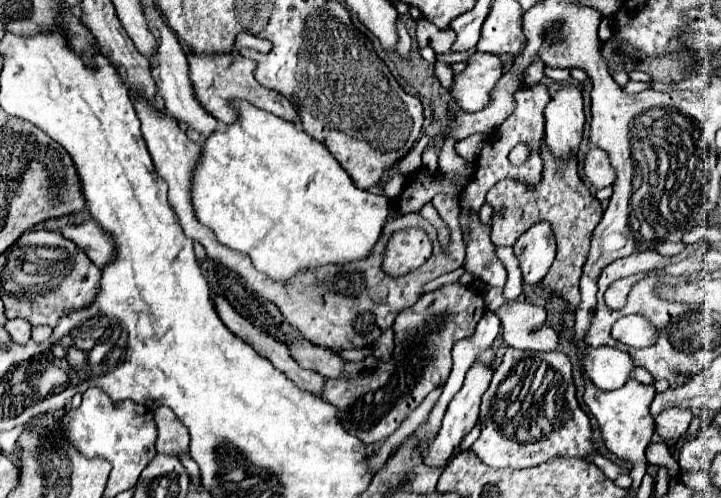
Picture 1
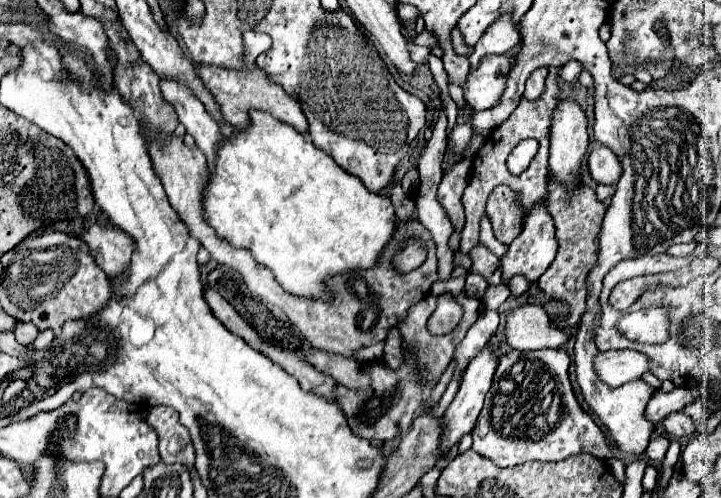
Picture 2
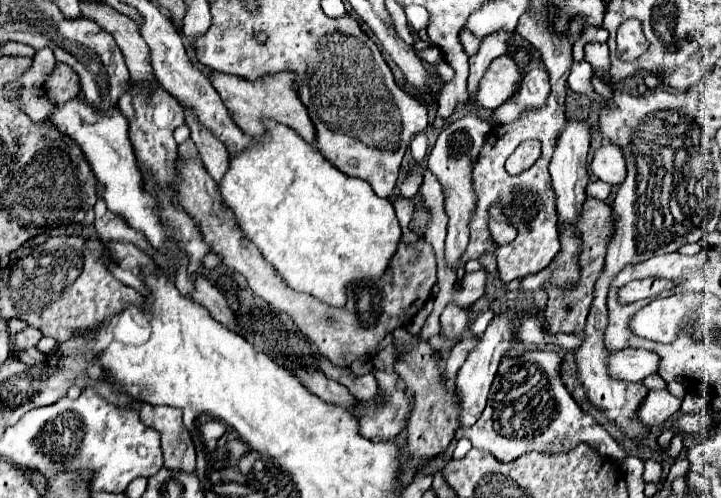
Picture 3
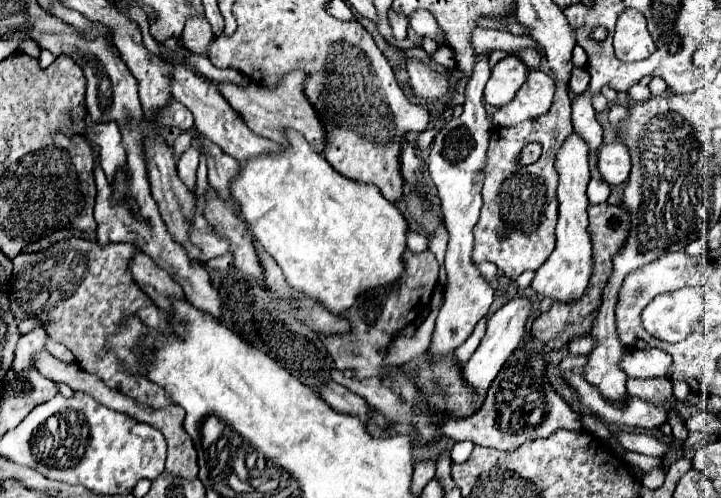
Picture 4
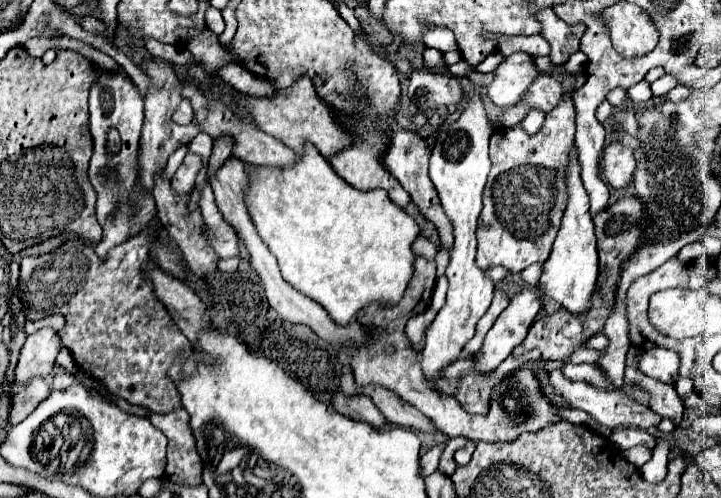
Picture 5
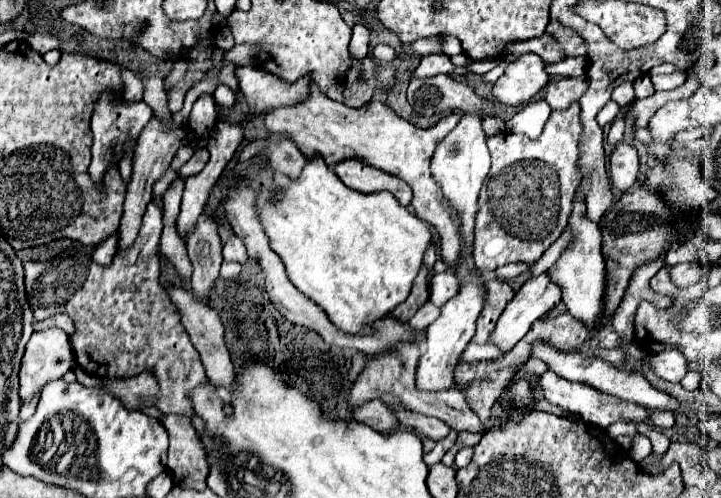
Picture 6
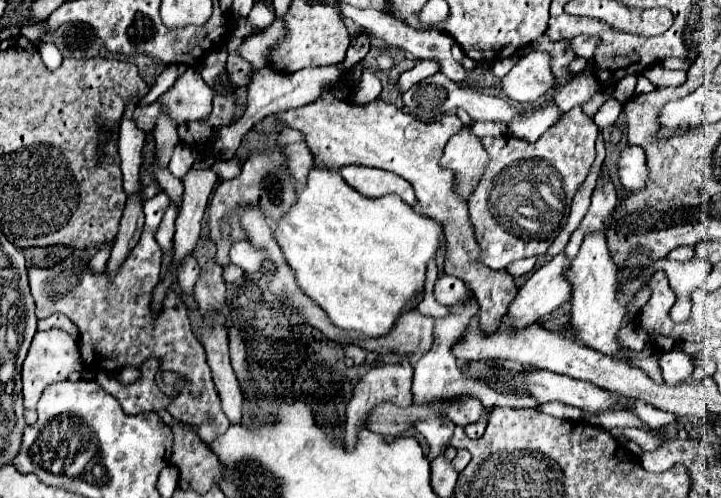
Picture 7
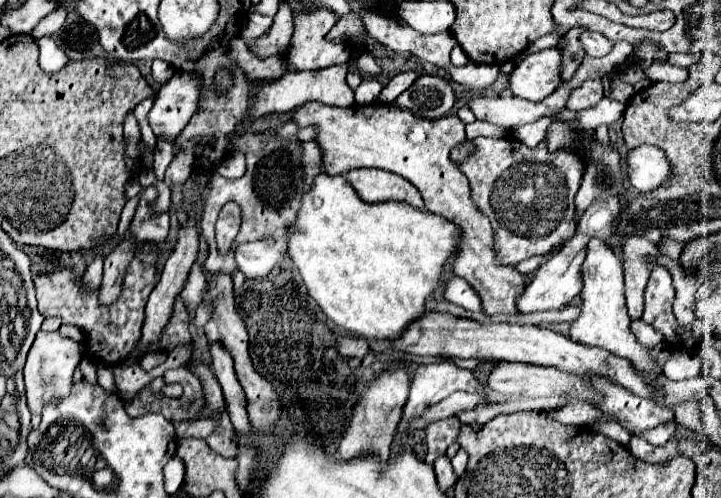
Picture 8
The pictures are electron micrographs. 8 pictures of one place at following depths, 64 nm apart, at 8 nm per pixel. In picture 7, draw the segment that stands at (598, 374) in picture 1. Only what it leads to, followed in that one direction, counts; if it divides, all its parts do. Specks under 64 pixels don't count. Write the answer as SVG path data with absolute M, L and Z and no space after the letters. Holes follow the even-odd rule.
M670 350L660 356L660 368L668 384L678 384L688 376L692 376L692 372L696 370L696 364L694 364L694 358L688 356L686 352Z

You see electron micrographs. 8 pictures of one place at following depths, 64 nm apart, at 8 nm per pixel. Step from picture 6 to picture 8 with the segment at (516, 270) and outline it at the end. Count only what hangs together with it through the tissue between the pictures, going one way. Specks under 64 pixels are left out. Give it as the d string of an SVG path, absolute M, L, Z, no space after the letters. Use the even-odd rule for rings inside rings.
M534 256L532 260L526 260L526 262L520 262L516 264L516 268L522 272L522 274L530 274L530 272L536 272L540 268L542 262L546 262L548 256Z

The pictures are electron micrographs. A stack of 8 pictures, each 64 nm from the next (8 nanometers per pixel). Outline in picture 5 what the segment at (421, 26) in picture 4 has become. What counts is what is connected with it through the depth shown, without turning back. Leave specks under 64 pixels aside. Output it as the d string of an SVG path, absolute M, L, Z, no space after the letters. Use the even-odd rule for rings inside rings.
M428 28L428 32L424 34L424 44L432 46L440 52L456 52L458 50L456 38L448 28Z

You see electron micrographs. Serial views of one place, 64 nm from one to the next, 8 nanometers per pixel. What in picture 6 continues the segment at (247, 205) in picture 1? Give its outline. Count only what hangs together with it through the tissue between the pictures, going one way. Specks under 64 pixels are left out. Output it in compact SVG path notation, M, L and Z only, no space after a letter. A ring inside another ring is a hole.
M320 156L306 164L298 180L282 188L278 200L260 200L258 206L272 250L282 258L292 284L314 300L328 314L330 322L344 332L374 332L374 322L384 320L408 298L422 268L424 252L432 244L430 224L416 218L390 192L360 194L348 188Z

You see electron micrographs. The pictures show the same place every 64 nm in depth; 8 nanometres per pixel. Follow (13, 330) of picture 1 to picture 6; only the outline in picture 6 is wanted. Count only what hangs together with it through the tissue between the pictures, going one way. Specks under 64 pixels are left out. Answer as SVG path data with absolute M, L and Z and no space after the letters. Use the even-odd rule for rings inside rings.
M48 328L42 332L34 332L30 342L26 344L26 352L20 366L20 398L24 402L30 402L44 384L48 384L50 380L64 378L64 374L74 370L76 366L76 356L72 352L72 346L68 344L68 334L64 330Z

